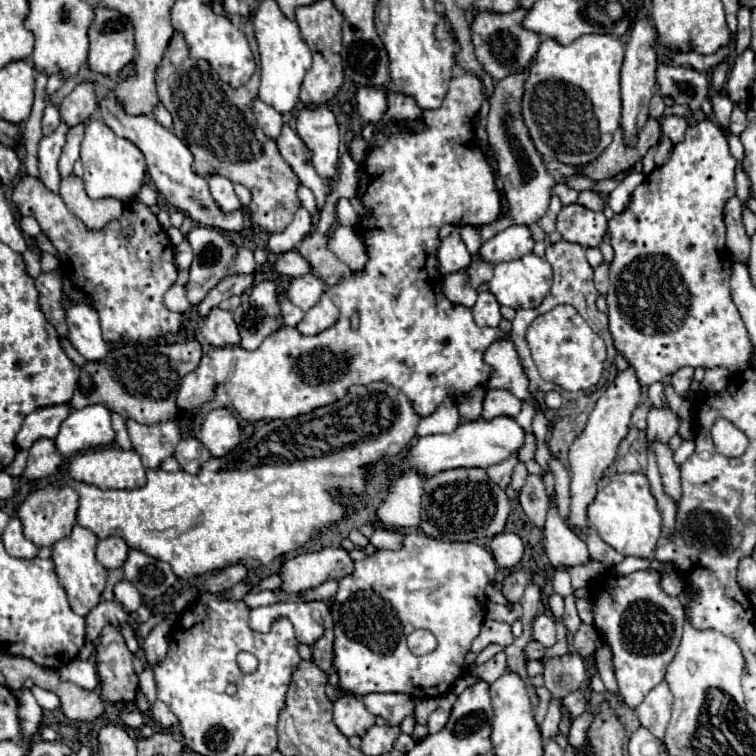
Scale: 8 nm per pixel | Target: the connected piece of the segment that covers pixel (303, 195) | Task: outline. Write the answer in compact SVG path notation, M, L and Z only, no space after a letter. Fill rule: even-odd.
M301 187L297 195L299 195L299 199L301 199L301 205L311 213L311 217L315 217L315 215L317 215L317 205L315 205L313 193L311 193L307 187Z

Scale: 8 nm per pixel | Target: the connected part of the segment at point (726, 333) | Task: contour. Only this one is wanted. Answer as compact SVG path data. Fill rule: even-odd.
M701 121L697 125L691 125L685 133L685 139L681 143L675 145L675 149L671 151L671 157L665 165L655 167L645 181L633 191L631 201L627 205L627 209L619 215L613 215L613 219L609 219L609 243L615 251L615 259L611 261L609 267L609 291L607 291L607 305L609 305L609 331L613 337L613 345L615 351L621 353L627 363L635 369L637 381L641 385L651 385L653 381L663 381L667 375L675 373L681 367L703 367L703 369L713 369L713 367L725 367L731 373L735 371L743 371L749 367L749 359L753 353L753 345L747 337L745 325L739 317L739 311L735 309L735 303L731 299L731 289L729 289L729 275L731 275L731 257L727 255L727 247L725 247L725 225L723 225L723 205L727 201L727 197L735 195L735 169L737 169L737 159L729 153L727 147L727 137L725 133L715 127L711 121Z

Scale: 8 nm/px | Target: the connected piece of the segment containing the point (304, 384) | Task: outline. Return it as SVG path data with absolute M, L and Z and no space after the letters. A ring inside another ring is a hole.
M461 75L461 79L451 79L451 85L449 85L449 93L443 101L443 105L435 111L423 111L415 105L415 101L411 101L411 97L403 95L403 93L389 93L387 95L389 99L389 111L385 113L385 117L381 119L383 123L383 129L391 135L389 141L381 147L381 149L373 149L367 153L367 159L361 163L365 171L361 171L361 179L359 179L359 199L365 207L369 207L373 213L371 217L363 219L359 223L359 229L357 233L363 237L365 245L367 245L367 253L369 253L369 263L365 265L365 269L355 275L355 277L349 277L345 281L341 281L339 285L335 287L329 287L327 289L327 295L335 301L335 305L339 307L341 315L339 315L339 321L349 321L351 319L351 313L355 309L359 309L359 317L361 317L361 323L359 323L359 329L353 331L351 325L339 325L335 323L331 329L325 329L323 333L315 335L315 337L303 337L295 327L283 327L279 329L279 333L273 333L271 337L267 337L255 351L245 351L243 347L217 347L209 353L205 353L197 365L195 371L187 373L181 381L181 387L179 387L179 395L177 395L177 419L185 419L189 421L189 429L183 433L183 437L197 437L199 429L201 429L201 423L205 419L205 415L211 411L211 409L217 409L217 407L227 407L227 409L233 409L239 413L239 417L243 417L247 423L255 423L255 421L261 421L261 419L291 419L291 417L297 417L297 415L303 415L303 413L309 413L311 409L317 409L319 405L329 405L331 401L337 401L339 397L343 397L343 393L347 393L347 387L353 385L353 383L361 383L361 385L367 385L371 381L387 381L399 389L403 389L407 393L407 397L413 401L415 405L415 411L421 415L421 417L427 417L431 415L437 405L443 401L445 395L453 395L453 397L459 397L463 391L469 391L471 387L479 385L479 383L485 383L487 377L491 375L491 369L489 365L483 363L483 351L487 349L487 345L491 345L491 341L499 339L499 337L509 337L509 333L503 333L501 329L493 329L493 327L477 327L473 317L471 317L471 311L467 307L461 307L461 305L453 305L445 295L443 295L443 277L437 269L437 257L435 257L435 249L439 247L439 237L437 237L437 231L441 229L441 225L445 223L451 223L451 225L473 225L473 227L483 227L483 225L489 225L493 223L499 215L501 215L501 197L499 197L499 191L495 187L495 175L493 175L493 169L489 167L487 163L487 157L485 153L479 149L479 145L475 143L475 133L469 125L469 119L479 111L481 103L483 103L483 91L481 91L481 81L473 75ZM415 119L421 119L425 123L425 131L423 133L411 133L407 127L403 127L399 121L415 121Z

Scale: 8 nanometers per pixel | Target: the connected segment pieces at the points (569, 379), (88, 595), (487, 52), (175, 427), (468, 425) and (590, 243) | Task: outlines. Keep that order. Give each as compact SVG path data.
M557 305L549 313L539 315L527 329L527 343L539 375L565 391L579 391L593 387L603 373L605 345L603 339L579 317L571 305Z
M73 527L73 533L61 541L57 541L53 545L53 563L55 563L55 573L59 577L59 583L63 585L69 605L71 609L85 617L99 601L101 601L101 593L105 589L105 579L107 579L107 569L95 559L95 547L97 547L97 535L91 529Z
M521 7L511 13L479 11L473 17L471 33L473 33L475 55L481 61L483 69L493 77L493 81L499 81L499 77L507 77L507 73L523 69L535 57L541 37L535 31L529 31L523 27L523 19L527 17L527 13L529 13L529 9Z
M125 421L133 449L139 453L143 467L159 467L165 457L171 457L179 437L179 421L167 421L159 425L139 425L137 421Z
M507 415L489 419L489 421L487 419L465 421L449 435L419 437L417 443L405 455L403 463L407 467L413 467L419 473L427 473L427 475L435 475L439 471L455 469L455 467L481 467L481 469L487 469L487 467L503 463L511 455L515 455L523 447L525 435L527 435L525 429L513 417L507 417Z
M573 203L557 215L557 231L565 241L579 243L581 247L599 247L607 231L607 217Z

